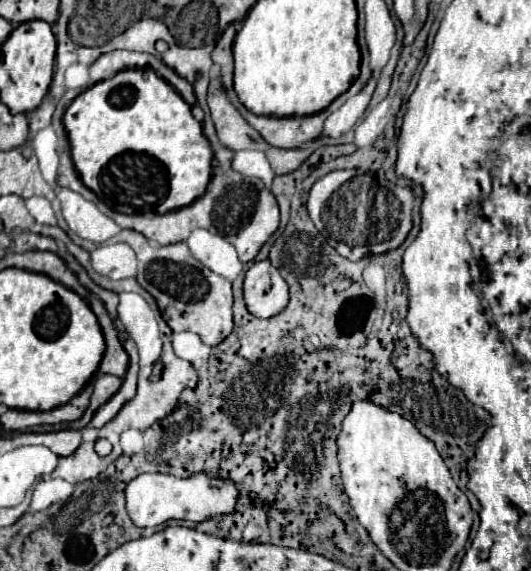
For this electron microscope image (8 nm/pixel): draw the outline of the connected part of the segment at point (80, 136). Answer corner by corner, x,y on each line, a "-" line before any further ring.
151,67
127,69
95,83
69,105
63,125
81,181
119,213
167,213
191,205
207,189
213,149
203,135
201,123
191,115
189,103

